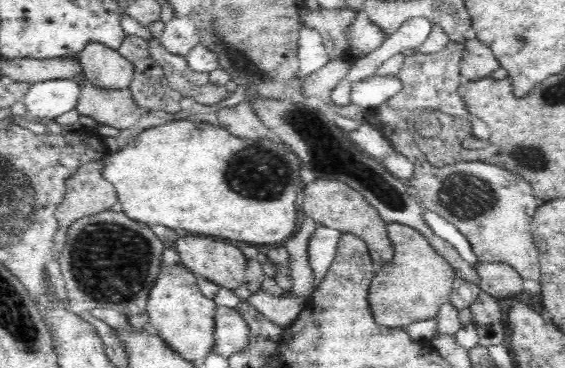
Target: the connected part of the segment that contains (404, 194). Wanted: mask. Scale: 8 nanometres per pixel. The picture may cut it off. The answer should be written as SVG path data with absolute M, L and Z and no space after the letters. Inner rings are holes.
M250 91L245 93L243 101L251 103L253 111L263 125L275 133L277 140L291 146L292 151L302 160L305 168L315 172L317 179L340 180L358 190L379 211L383 220L387 223L396 222L412 226L418 230L429 239L437 253L449 260L458 278L480 286L481 276L477 275L474 266L463 260L451 244L440 239L425 223L424 206L413 195L406 181L392 175L380 160L371 159L360 150L348 138L348 134L333 123L333 118L319 111L315 102L304 101L295 104L286 98L275 100L260 94L252 94Z

